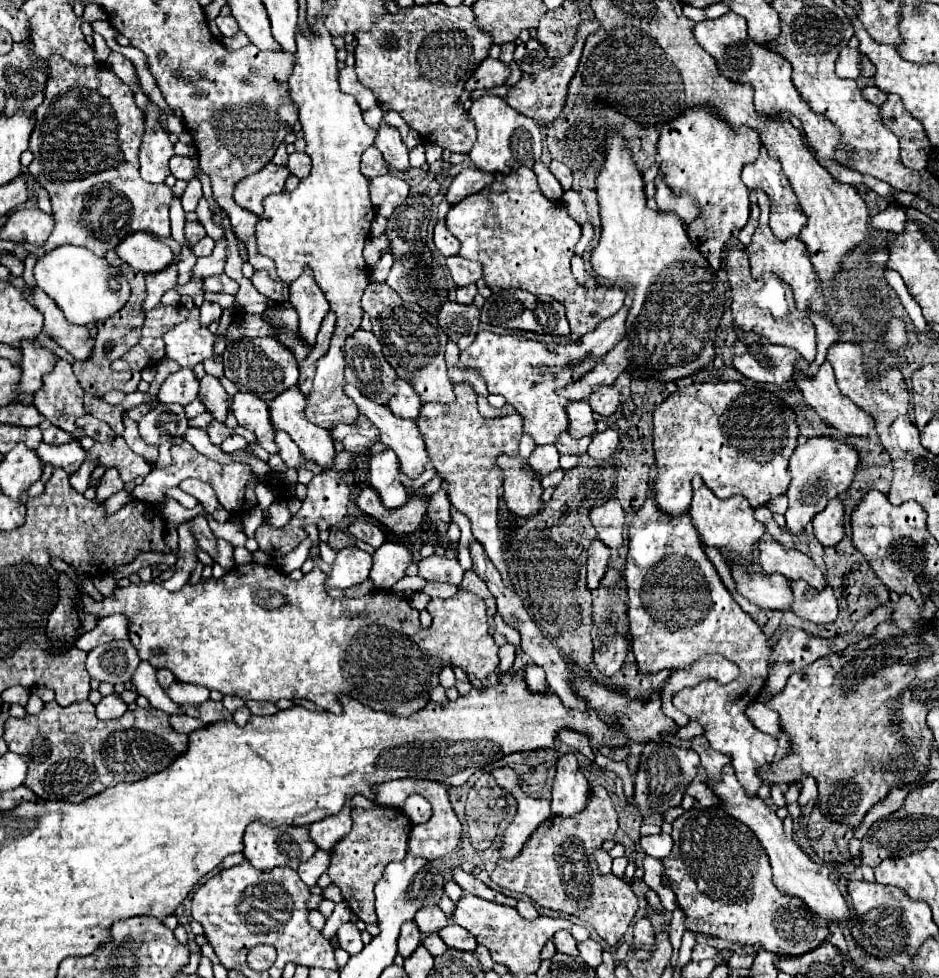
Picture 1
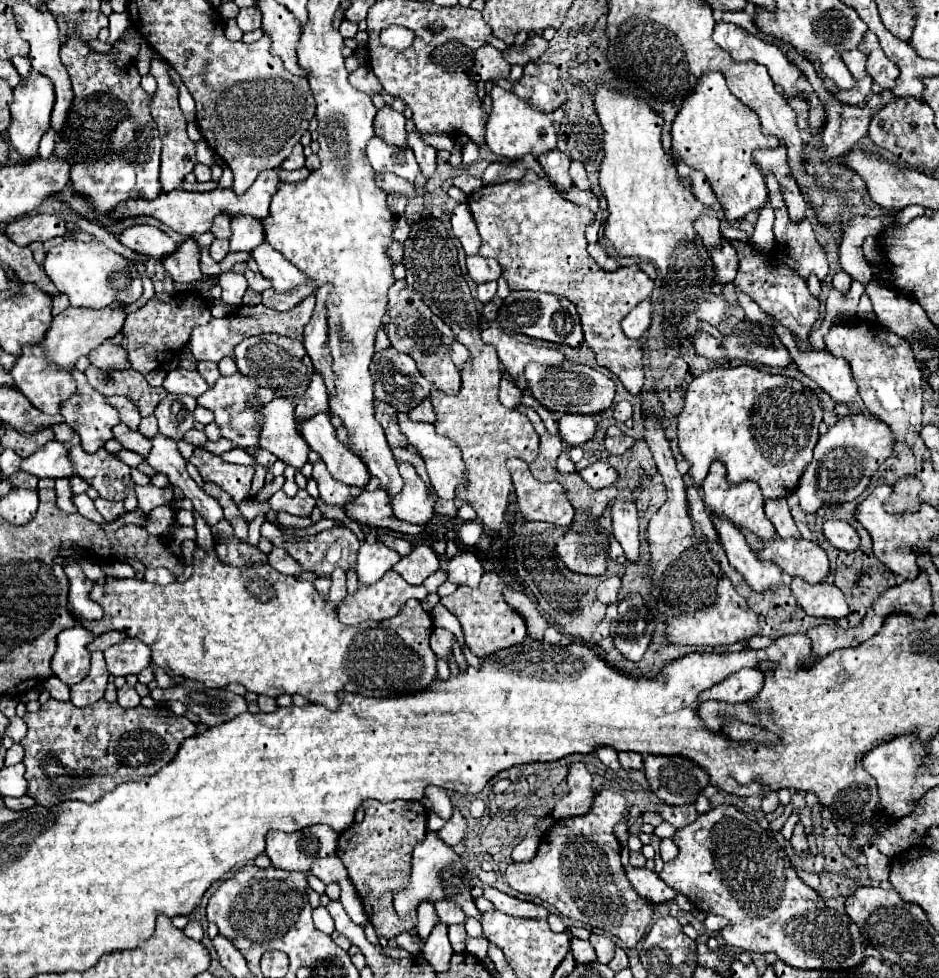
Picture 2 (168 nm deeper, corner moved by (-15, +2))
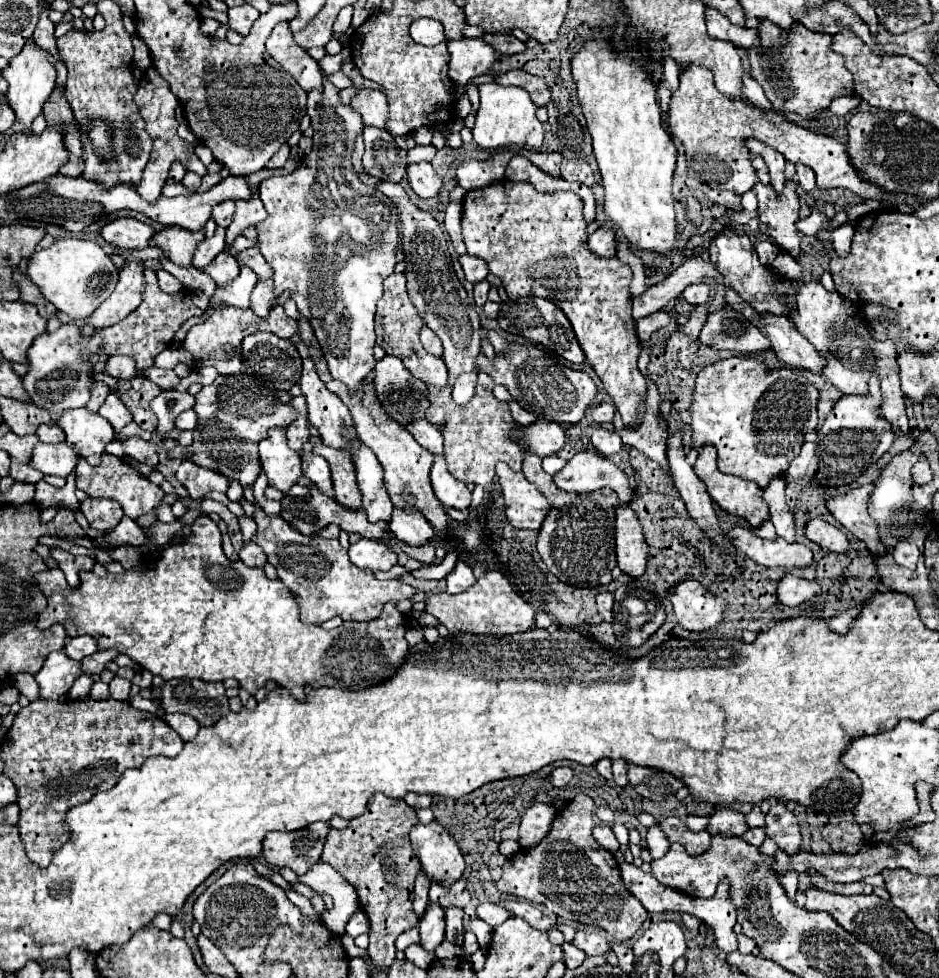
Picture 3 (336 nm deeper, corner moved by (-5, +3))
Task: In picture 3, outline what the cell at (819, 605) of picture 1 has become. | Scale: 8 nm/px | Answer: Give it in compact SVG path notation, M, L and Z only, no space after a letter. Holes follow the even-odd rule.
M786 574L778 584L778 600L786 606L800 606L820 594L822 590L816 580L804 580L794 574Z

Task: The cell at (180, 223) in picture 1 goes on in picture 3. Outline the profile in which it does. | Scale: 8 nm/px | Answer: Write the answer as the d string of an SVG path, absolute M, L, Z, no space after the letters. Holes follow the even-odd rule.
M222 252L212 260L212 264L208 264L204 268L204 272L214 280L216 286L224 286L224 284L232 282L240 274L240 268L238 268L238 262L236 262L236 258L232 254Z

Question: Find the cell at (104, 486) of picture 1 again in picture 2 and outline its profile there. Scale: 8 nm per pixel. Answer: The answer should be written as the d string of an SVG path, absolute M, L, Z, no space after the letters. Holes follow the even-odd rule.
M96 499L94 501L96 503L96 509L100 511L100 515L108 521L108 523L112 523L114 519L118 519L122 513L124 513L124 505L120 503L120 501L106 501L106 499Z

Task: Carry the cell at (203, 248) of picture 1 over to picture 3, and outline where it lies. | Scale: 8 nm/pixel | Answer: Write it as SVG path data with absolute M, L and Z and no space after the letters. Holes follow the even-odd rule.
M216 228L214 236L212 238L206 238L198 244L196 252L194 252L194 260L192 260L192 266L194 268L204 268L208 266L220 252L224 252L226 244L224 244L224 228Z

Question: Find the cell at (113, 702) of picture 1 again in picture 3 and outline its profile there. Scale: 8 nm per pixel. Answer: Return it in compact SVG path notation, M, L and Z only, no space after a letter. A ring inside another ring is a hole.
M114 676L114 680L110 682L110 696L114 700L128 700L128 692L130 692L130 680Z

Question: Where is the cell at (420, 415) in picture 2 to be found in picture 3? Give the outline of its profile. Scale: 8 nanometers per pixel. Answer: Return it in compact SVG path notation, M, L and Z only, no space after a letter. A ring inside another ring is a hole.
M426 418L424 420L414 420L414 424L406 424L408 432L416 438L418 444L428 448L434 454L442 454L442 434L430 424Z

